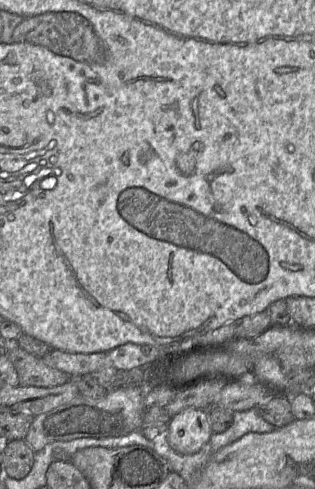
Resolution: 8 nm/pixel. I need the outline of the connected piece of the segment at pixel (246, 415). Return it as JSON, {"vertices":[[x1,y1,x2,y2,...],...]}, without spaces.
{"vertices":[[256,407,245,411,235,411,231,426,223,432,213,433,207,446,212,452,215,452,247,433,269,433,275,429,274,425,261,417]]}

